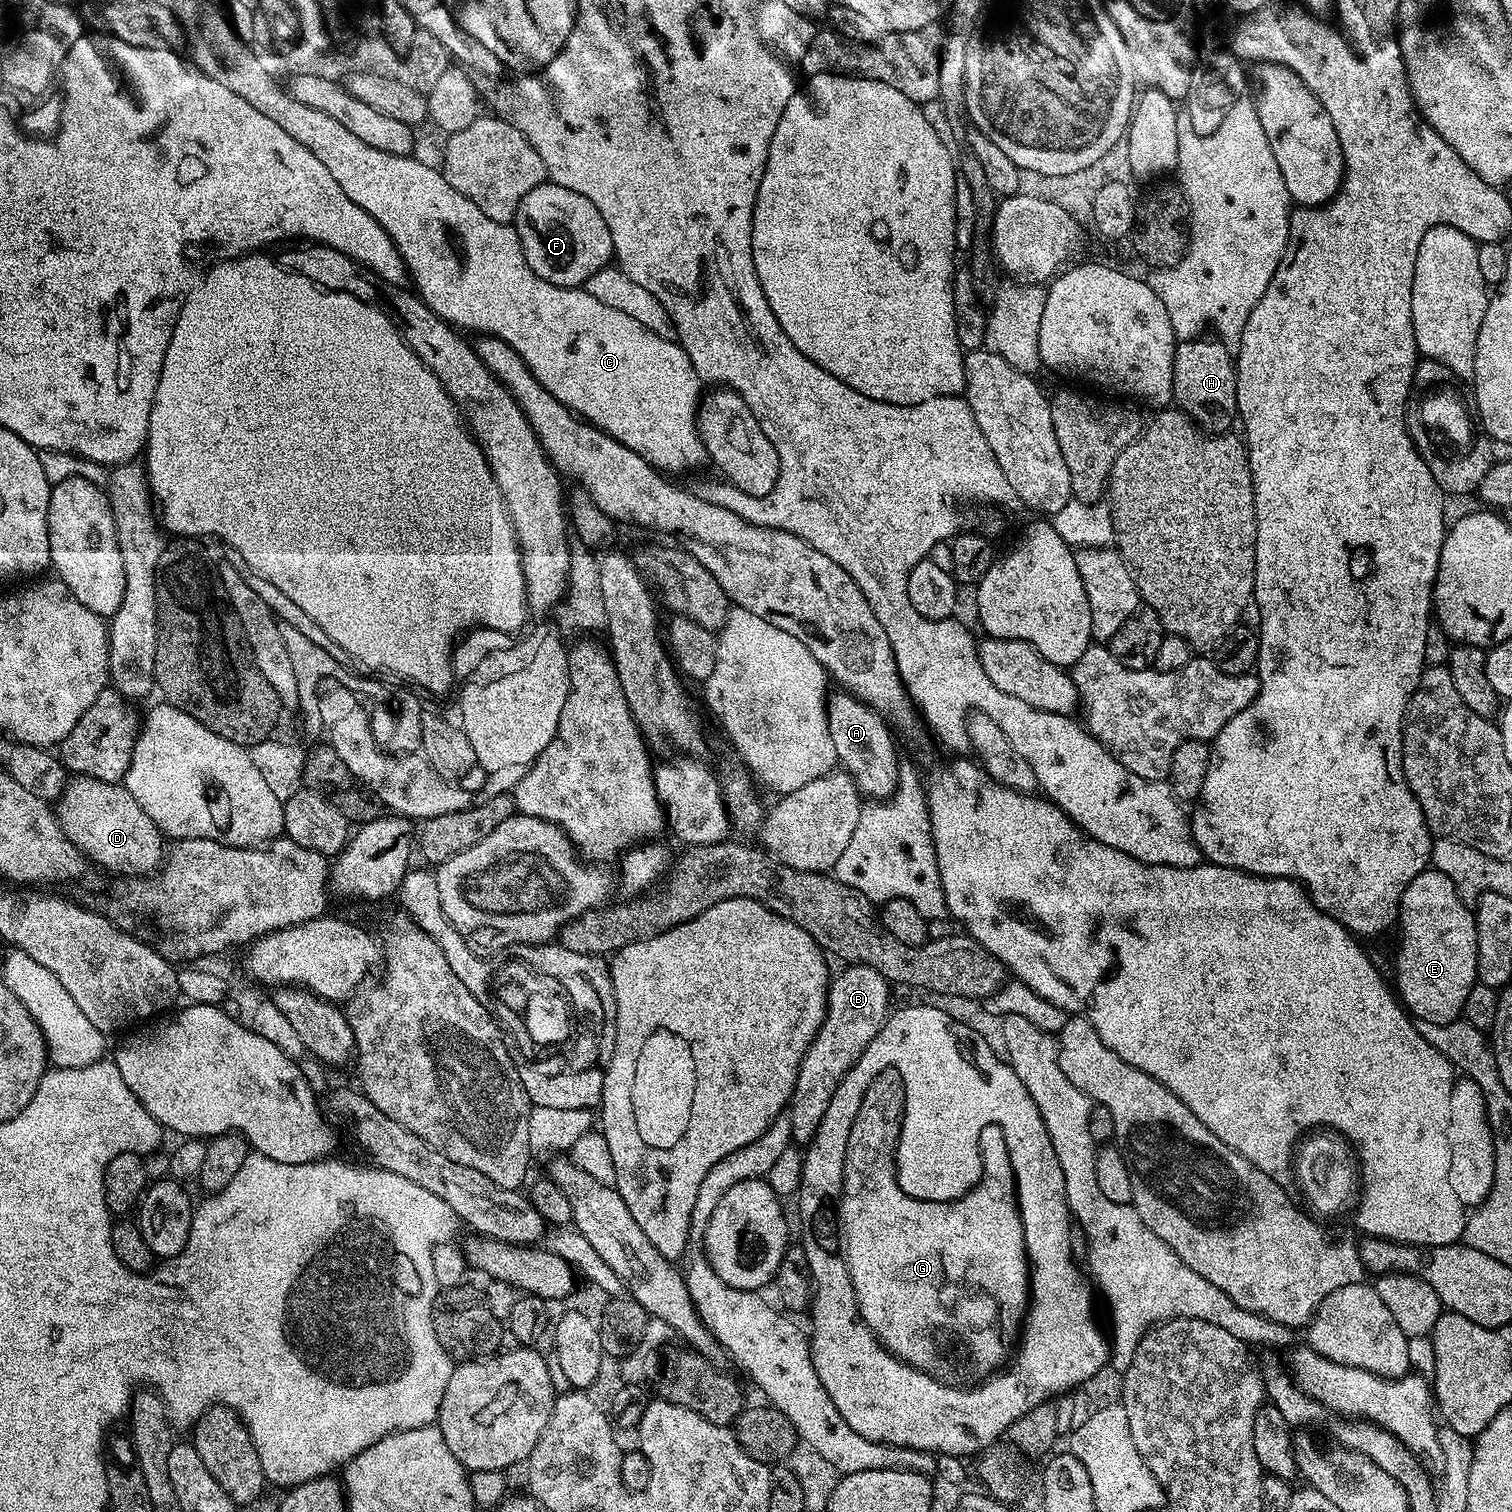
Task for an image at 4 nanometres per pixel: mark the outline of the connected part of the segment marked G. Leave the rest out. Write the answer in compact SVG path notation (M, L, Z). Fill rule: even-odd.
M854 1122L854 1130L850 1130L850 1142L846 1146L846 1166L844 1167L844 1188L838 1197L838 1236L842 1241L842 1255L846 1266L850 1270L850 1282L854 1282L856 1305L866 1326L876 1336L877 1340L892 1353L907 1364L913 1364L918 1370L930 1374L935 1380L953 1386L964 1386L969 1382L979 1382L995 1373L1009 1359L1014 1345L1018 1340L1018 1333L1022 1328L1022 1321L1030 1299L1030 1269L1028 1266L1028 1252L1024 1248L1024 1231L1020 1221L1020 1210L1016 1207L1016 1179L1010 1178L1008 1184L1000 1184L990 1176L987 1169L982 1169L982 1178L966 1195L951 1201L926 1201L910 1198L898 1186L898 1182L886 1184L886 1174L878 1174L874 1162L874 1150L870 1146L870 1136L858 1134L858 1122ZM947 1216L972 1216L980 1222L966 1222L958 1226L947 1226Z

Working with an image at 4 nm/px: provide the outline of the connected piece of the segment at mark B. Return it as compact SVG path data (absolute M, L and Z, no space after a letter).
M854 964L845 967L845 972L835 973L834 979L828 985L828 1013L814 1038L814 1042L806 1050L802 1058L802 1066L798 1070L796 1085L792 1091L792 1099L788 1101L786 1111L790 1114L790 1126L792 1127L792 1139L797 1145L806 1146L814 1138L818 1126L822 1122L826 1110L830 1107L830 1098L834 1098L834 1090L838 1090L838 1082L862 1058L866 1046L877 1043L876 1035L882 1030L884 1021L890 1015L888 1008L889 981L884 979L878 970L874 970L865 964Z

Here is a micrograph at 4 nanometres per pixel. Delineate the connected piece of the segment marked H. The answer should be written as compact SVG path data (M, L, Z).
M1204 339L1182 340L1177 343L1172 398L1175 407L1185 412L1197 428L1209 434L1224 434L1238 420L1234 356L1229 345L1220 343L1219 339Z

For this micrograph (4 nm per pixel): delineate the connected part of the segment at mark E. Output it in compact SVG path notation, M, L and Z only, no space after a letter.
M1435 870L1418 873L1399 898L1400 949L1396 952L1394 988L1400 1003L1417 1021L1448 1024L1452 1020L1461 1019L1466 994L1470 994L1470 990L1478 982L1476 978L1478 934L1473 909L1460 897L1454 882L1450 882L1446 874Z

